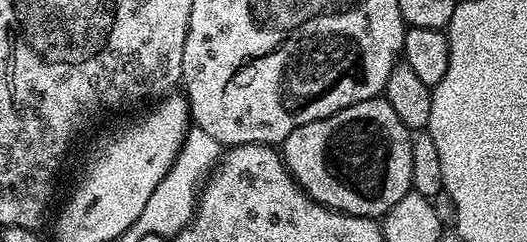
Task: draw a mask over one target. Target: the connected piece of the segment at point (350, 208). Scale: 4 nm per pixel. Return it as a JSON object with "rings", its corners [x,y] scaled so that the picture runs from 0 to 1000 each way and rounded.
{"rings":[[[719,397],[700,405],[683,430],[668,430],[660,446],[653,446],[645,463],[638,463],[620,488],[600,496],[592,512],[577,512],[569,529],[556,537],[541,587],[533,591],[531,632],[535,661],[550,702],[550,719],[564,744],[575,793],[592,826],[600,826],[611,851],[620,851],[626,868],[641,868],[647,884],[666,884],[668,893],[683,893],[685,901],[723,905],[744,860],[744,843],[751,843],[751,826],[759,826],[765,810],[780,798],[782,773],[782,545],[759,496],[759,479],[751,479],[751,463],[744,450],[744,430],[732,421],[731,401]]]}

